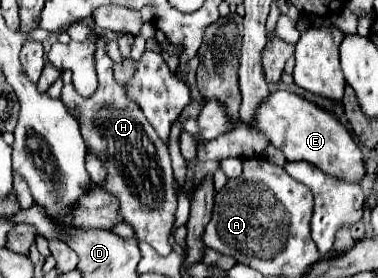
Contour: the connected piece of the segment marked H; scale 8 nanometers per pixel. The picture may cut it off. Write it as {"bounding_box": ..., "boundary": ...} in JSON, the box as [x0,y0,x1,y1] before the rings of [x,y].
{"bounding_box":[62,40,176,256],"boundary":[[[100,40],[96,48],[96,72],[98,88],[90,98],[82,98],[74,90],[70,70],[62,72],[62,100],[72,114],[80,114],[80,130],[86,146],[102,162],[106,162],[106,186],[92,184],[92,190],[104,188],[106,192],[116,194],[116,198],[120,200],[122,218],[136,230],[138,240],[148,242],[160,256],[168,256],[172,252],[168,240],[176,220],[176,192],[172,188],[174,174],[170,166],[168,146],[160,142],[142,110],[138,110],[138,106],[134,106],[130,98],[126,98],[122,84],[114,80],[112,60],[104,52],[104,40]]]}

